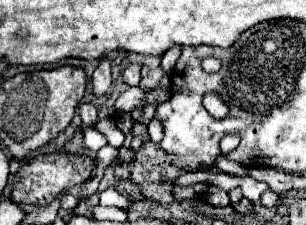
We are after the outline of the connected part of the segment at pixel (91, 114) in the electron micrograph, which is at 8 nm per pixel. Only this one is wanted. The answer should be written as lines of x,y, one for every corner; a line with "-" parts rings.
83,102
83,104
79,106
79,116
81,116
83,124
87,124
87,126
93,126
93,124
99,120
99,112
97,112
97,108
93,106
93,102

